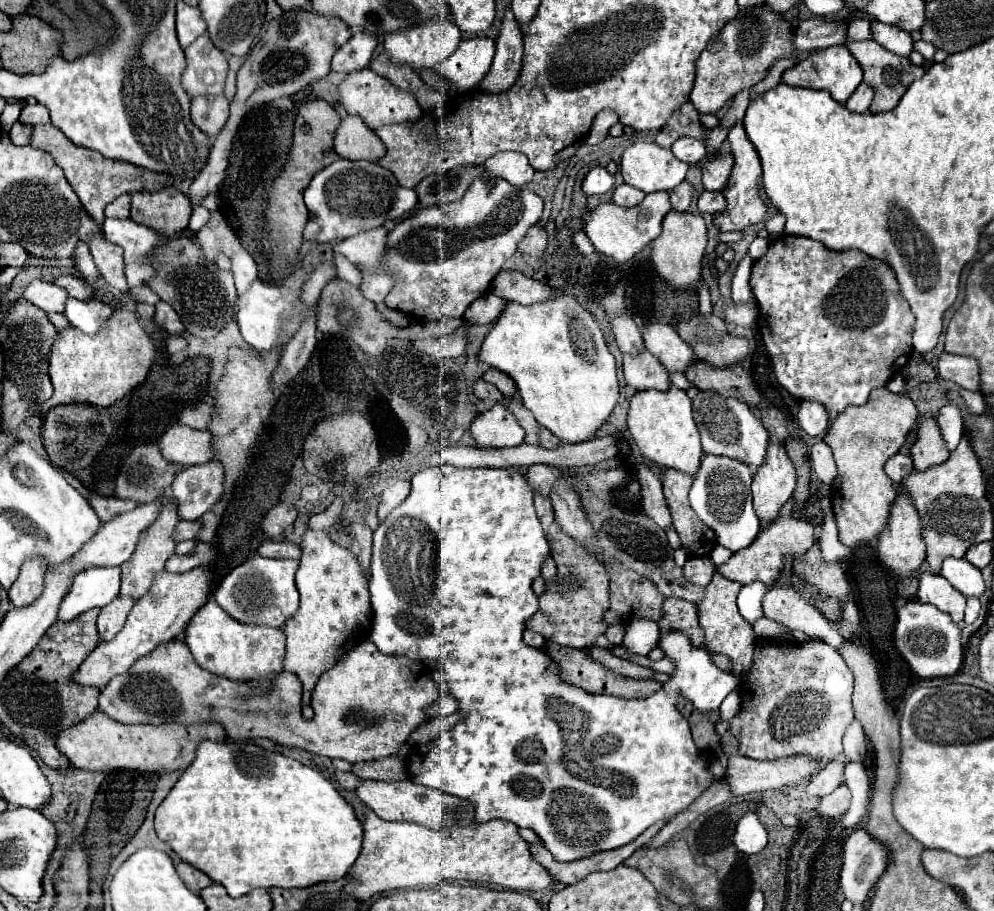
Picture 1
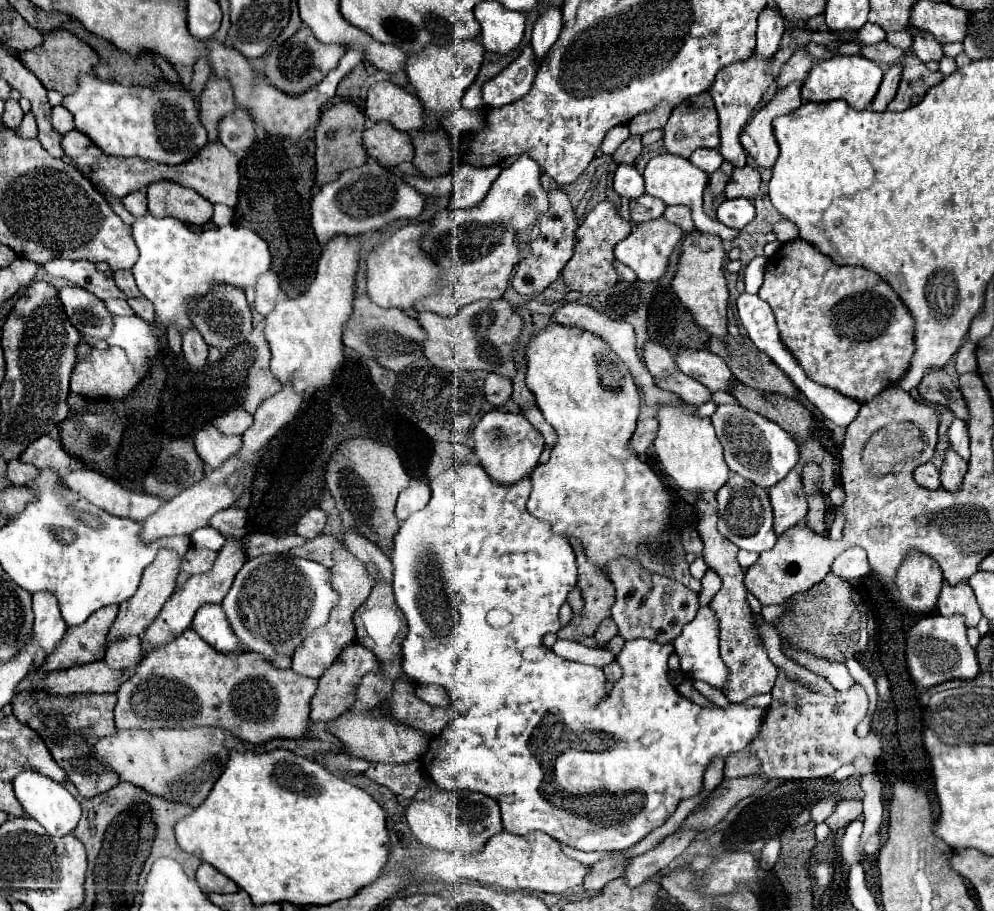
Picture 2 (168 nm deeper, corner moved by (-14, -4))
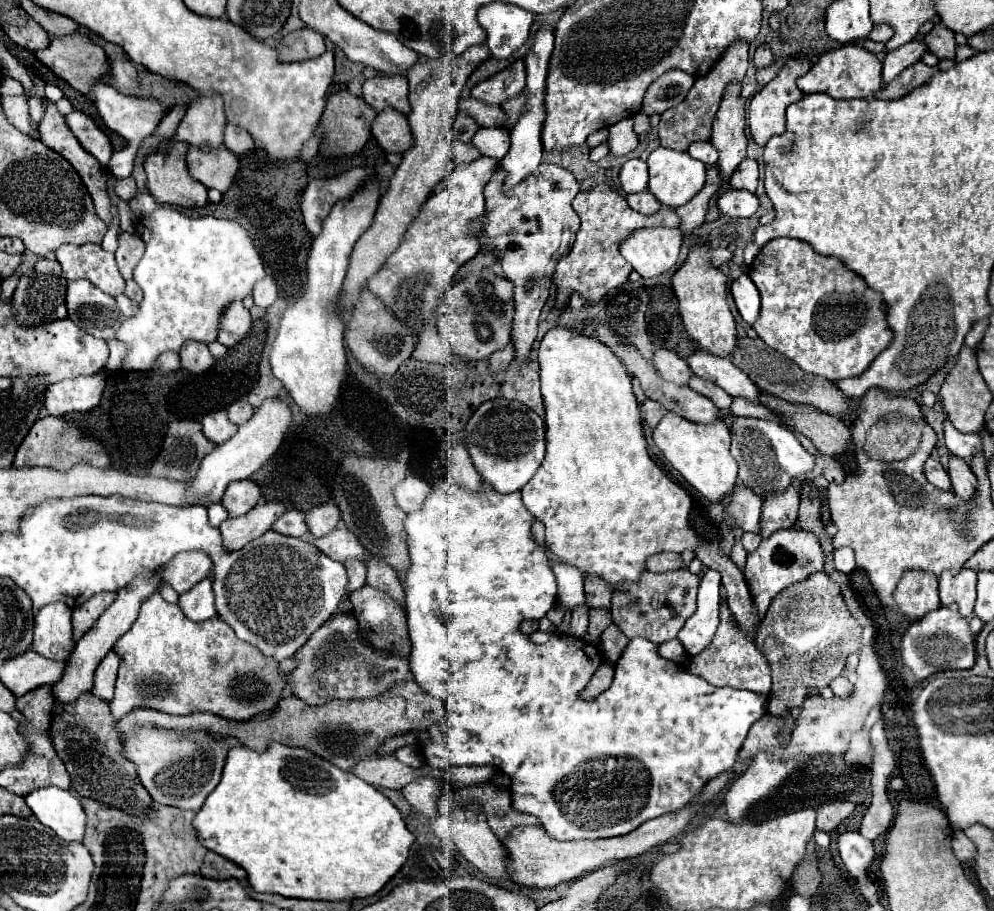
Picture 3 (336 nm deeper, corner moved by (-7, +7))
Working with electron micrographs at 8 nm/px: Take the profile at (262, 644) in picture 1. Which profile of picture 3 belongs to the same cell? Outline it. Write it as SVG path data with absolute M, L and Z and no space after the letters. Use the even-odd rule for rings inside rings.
M203 579L185 595L179 595L179 607L191 621L207 621L215 617L215 597L211 589L211 579Z

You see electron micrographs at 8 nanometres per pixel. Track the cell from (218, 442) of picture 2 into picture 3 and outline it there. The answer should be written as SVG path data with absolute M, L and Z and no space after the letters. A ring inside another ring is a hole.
M225 409L207 413L207 415L201 419L201 423L203 423L203 433L205 433L205 437L207 437L209 441L213 441L215 445L225 443L227 439L231 439L231 437L237 433L237 425L229 421Z

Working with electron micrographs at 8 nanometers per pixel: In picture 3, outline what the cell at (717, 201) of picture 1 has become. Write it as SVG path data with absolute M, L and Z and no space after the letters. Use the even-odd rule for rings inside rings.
M727 189L717 199L719 211L729 217L751 217L755 215L759 201L753 193L743 189Z

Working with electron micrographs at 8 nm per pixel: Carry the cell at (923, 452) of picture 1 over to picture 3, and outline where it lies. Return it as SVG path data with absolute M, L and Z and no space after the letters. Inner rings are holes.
M957 457L949 459L949 477L953 483L953 493L959 495L961 499L975 499L977 491L977 477L971 471L971 467Z

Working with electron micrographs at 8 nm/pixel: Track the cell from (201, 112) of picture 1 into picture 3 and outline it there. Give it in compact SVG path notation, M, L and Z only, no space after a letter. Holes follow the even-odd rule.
M227 125L225 127L225 147L233 151L235 155L245 155L247 151L253 149L253 137L235 125Z

